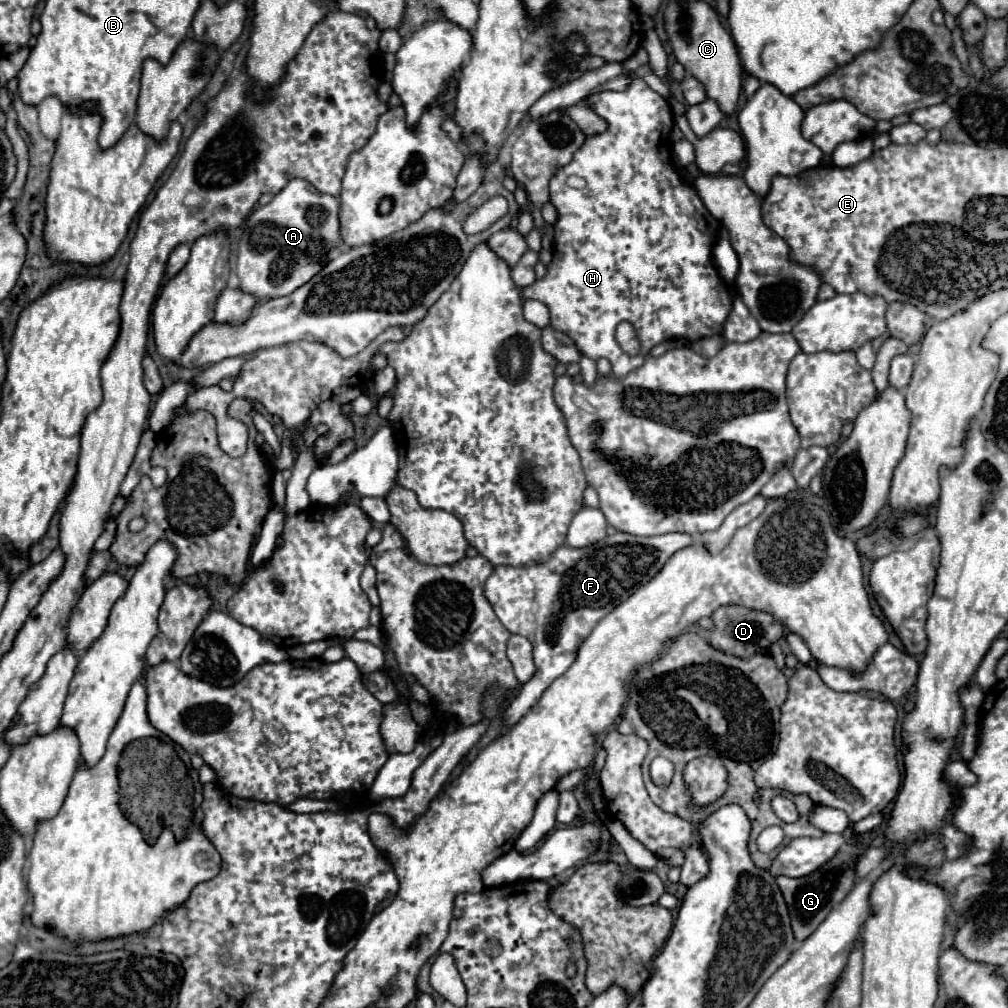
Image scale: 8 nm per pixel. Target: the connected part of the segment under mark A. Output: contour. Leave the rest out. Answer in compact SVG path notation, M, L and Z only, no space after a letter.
M291 179L287 187L273 197L265 207L257 207L249 219L245 221L245 233L239 239L237 251L237 277L239 289L253 293L259 301L277 295L289 295L297 287L305 285L315 273L319 273L325 265L325 257L331 249L339 247L339 221L337 221L339 201L333 195L325 195L317 191L305 179Z

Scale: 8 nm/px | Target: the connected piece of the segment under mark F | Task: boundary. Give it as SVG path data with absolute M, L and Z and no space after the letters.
M615 531L583 549L561 545L549 561L539 565L495 567L485 583L485 597L511 633L525 635L533 643L535 661L533 677L521 685L509 707L505 707L503 733L517 725L523 715L537 705L545 689L573 665L581 641L585 641L593 627L633 591L651 581L673 553L689 545L693 545L693 537L687 533L635 537Z

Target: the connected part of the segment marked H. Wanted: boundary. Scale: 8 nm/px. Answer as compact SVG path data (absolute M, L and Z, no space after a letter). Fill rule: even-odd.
M633 77L633 81L629 83L629 89L625 91L617 91L617 93L609 93L609 91L601 91L601 93L593 93L589 97L585 97L585 105L597 113L601 119L607 121L607 129L603 133L595 133L595 135L587 135L585 143L581 145L581 149L577 149L577 153L573 155L573 161L561 169L557 169L557 173L551 179L551 203L555 205L559 219L553 225L555 229L555 245L553 245L553 259L547 265L547 275L543 279L537 279L533 285L525 287L521 293L525 299L537 299L541 303L545 303L549 307L551 313L551 327L555 331L561 331L565 335L569 335L573 339L573 343L577 345L577 349L593 359L599 361L601 357L607 359L613 367L613 375L617 379L625 379L633 369L641 367L645 361L645 355L661 341L665 339L673 339L673 337L685 337L689 339L691 333L703 333L703 337L709 337L717 331L723 329L727 315L733 309L733 301L729 295L729 289L725 285L725 281L721 279L715 261L713 261L713 245L719 233L719 223L711 217L711 213L705 209L701 197L697 197L697 191L693 189L693 185L685 183L671 161L671 127L673 127L673 111L671 105L667 103L667 99L663 99L659 93L655 93L641 77ZM621 321L629 321L635 331L637 337L641 341L641 353L631 357L627 353L621 351L621 347L615 341L615 327Z

